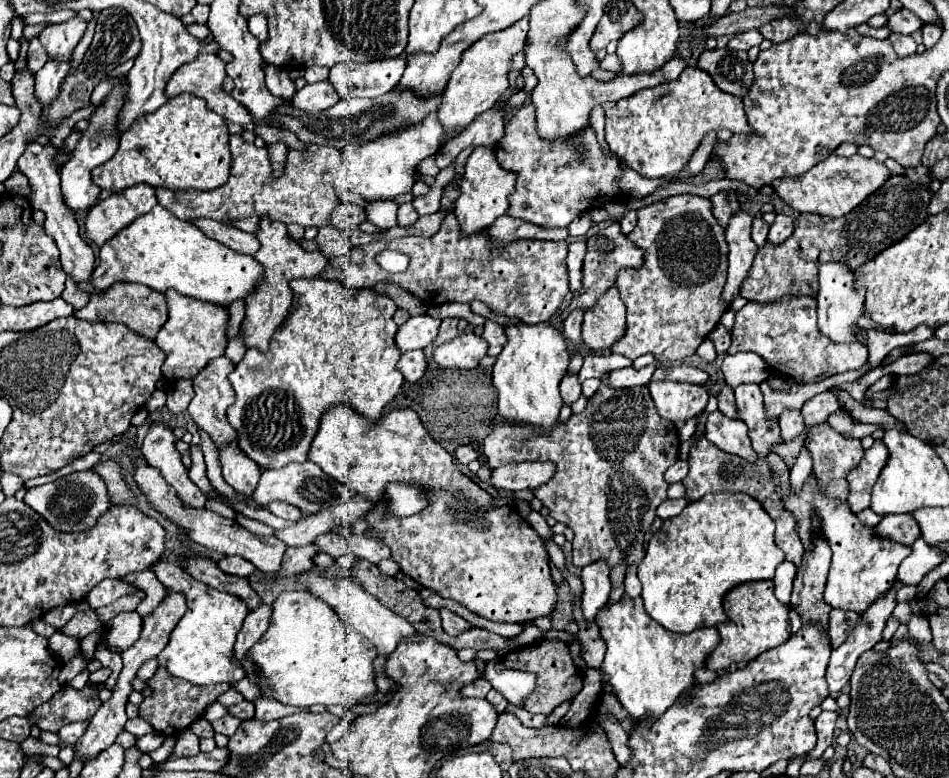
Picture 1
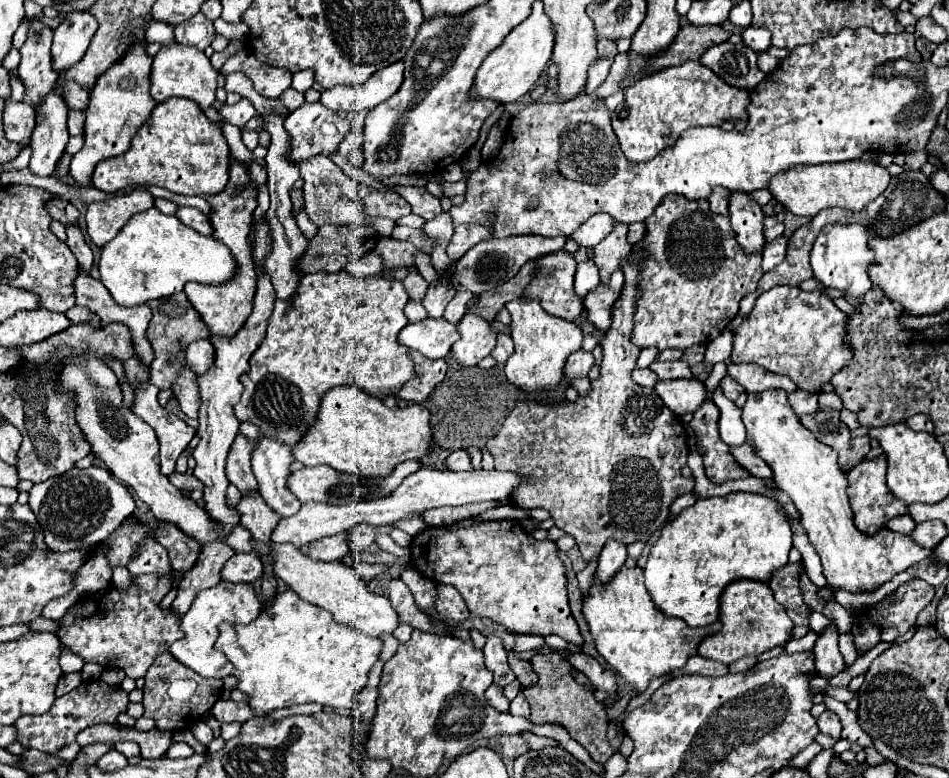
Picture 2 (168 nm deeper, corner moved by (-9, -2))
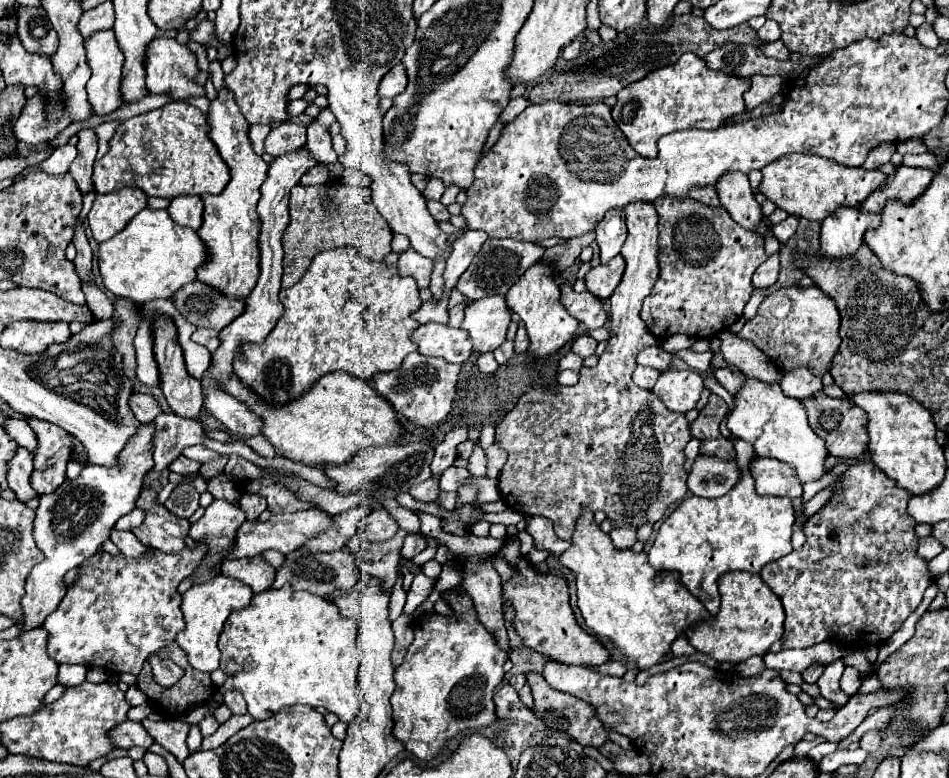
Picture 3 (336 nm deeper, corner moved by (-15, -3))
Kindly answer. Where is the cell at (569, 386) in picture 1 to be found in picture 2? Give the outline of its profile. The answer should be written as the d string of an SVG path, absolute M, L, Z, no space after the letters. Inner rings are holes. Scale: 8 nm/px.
M578 350L578 352L570 354L570 358L566 360L566 366L564 366L564 374L566 374L568 386L574 386L576 378L586 378L588 370L592 366L594 366L594 356L590 352Z

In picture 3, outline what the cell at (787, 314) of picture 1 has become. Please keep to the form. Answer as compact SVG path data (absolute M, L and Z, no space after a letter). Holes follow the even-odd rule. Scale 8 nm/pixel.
M786 287L768 295L758 313L746 321L738 337L752 341L760 351L764 351L780 371L790 371L806 365L814 375L828 371L830 361L840 347L840 315L832 297L828 297L820 287Z

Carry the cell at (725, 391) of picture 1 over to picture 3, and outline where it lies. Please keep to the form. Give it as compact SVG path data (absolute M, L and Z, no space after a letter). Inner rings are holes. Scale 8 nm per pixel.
M722 367L722 369L714 369L712 371L714 377L718 379L718 383L730 391L730 393L736 393L740 389L740 385L744 383L744 375L738 371L738 369L732 369L732 367Z

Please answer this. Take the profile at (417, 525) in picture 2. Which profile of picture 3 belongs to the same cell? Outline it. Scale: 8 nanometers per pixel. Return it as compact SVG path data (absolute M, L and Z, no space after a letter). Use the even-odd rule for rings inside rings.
M372 509L362 517L358 525L358 535L366 541L386 541L398 531L398 523L386 509Z

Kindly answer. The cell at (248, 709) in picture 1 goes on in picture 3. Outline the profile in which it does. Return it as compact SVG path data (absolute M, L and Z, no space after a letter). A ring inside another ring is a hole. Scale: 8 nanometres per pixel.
M236 689L224 693L224 703L226 703L226 705L232 709L232 713L236 713L236 715L244 715L244 713L246 713L246 701L244 701L242 693L236 691Z

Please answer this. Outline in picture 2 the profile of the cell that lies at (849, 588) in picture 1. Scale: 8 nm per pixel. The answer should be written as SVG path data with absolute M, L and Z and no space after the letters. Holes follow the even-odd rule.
M766 390L748 396L742 408L742 422L754 452L772 468L776 486L792 498L802 518L802 528L816 548L822 560L822 572L832 588L852 594L874 592L896 574L930 556L930 550L890 528L880 528L876 534L864 534L854 528L854 516L846 494L848 480L838 468L836 452L818 442L814 434L800 424L784 390Z

